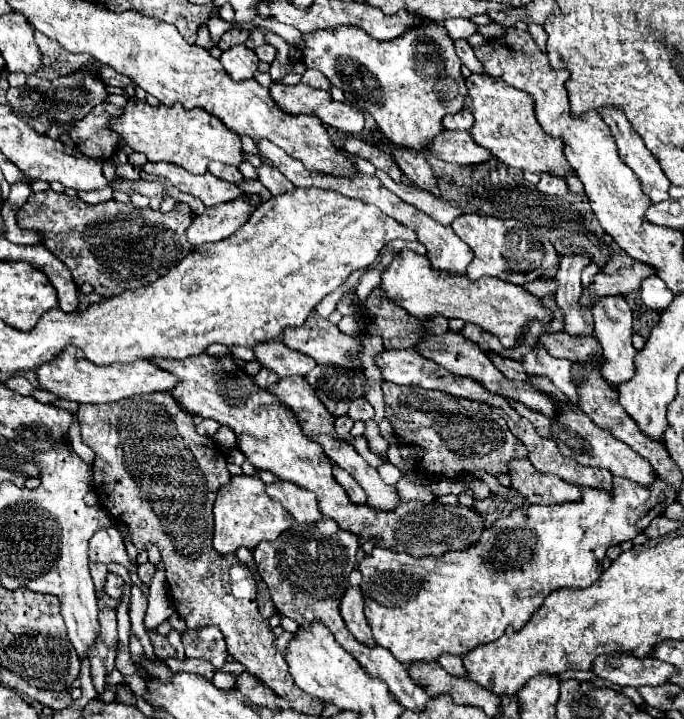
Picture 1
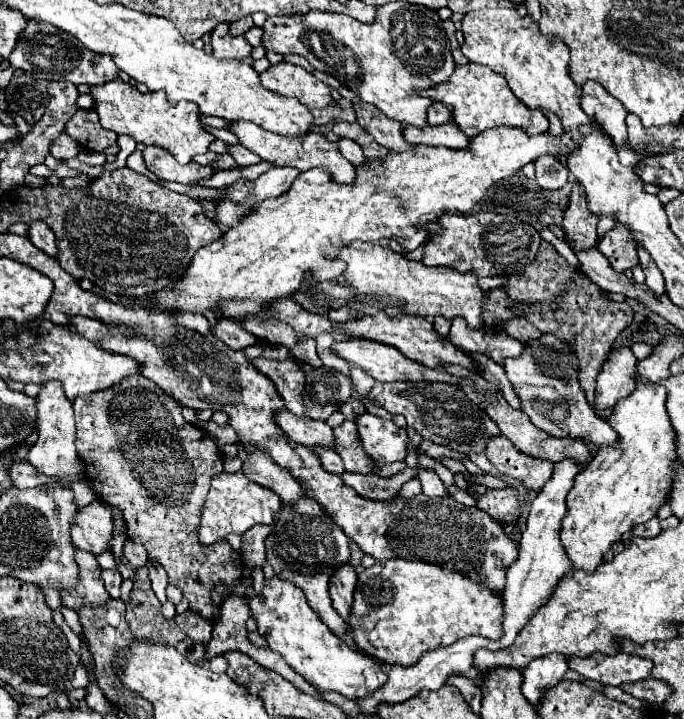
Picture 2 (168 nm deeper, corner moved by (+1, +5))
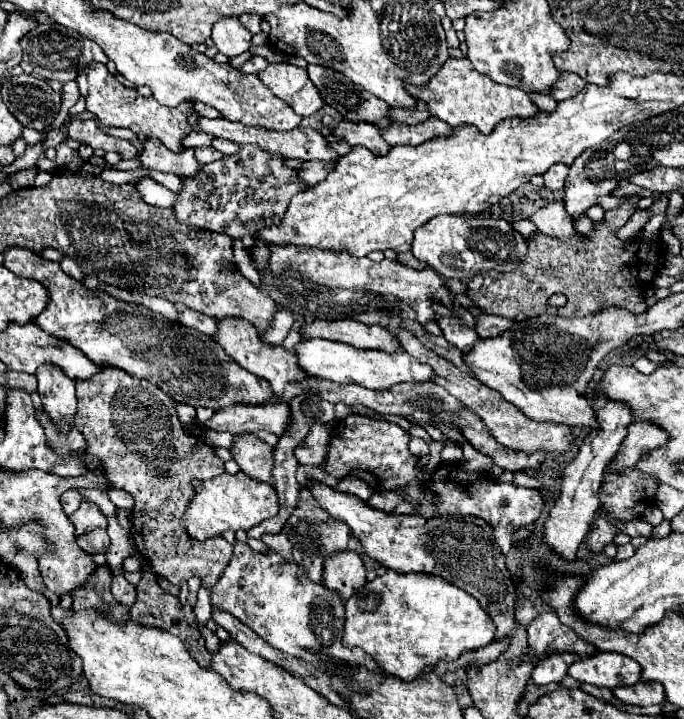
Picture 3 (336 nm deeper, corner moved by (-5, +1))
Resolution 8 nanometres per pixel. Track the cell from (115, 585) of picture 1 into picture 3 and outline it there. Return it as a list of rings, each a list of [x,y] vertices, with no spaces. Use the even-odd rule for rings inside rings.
[[[114,576],[110,590],[112,590],[112,596],[116,598],[116,602],[120,602],[124,606],[132,606],[136,600],[136,588],[124,576]]]

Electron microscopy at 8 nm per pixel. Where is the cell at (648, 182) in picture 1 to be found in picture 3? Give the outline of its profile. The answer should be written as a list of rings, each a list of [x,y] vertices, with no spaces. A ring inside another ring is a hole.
[[[562,72],[562,80],[558,80],[556,84],[556,90],[552,94],[554,100],[562,102],[562,100],[568,100],[572,96],[576,96],[580,90],[584,90],[588,86],[588,80],[582,80],[578,74],[568,74],[568,72]]]

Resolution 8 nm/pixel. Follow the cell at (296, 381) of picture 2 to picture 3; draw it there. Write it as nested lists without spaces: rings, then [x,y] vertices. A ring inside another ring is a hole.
[[[224,320],[224,322],[218,322],[218,334],[214,336],[214,340],[242,368],[246,368],[248,372],[252,372],[252,374],[256,374],[260,378],[266,378],[272,384],[272,390],[274,390],[276,396],[282,396],[284,388],[288,384],[300,384],[306,378],[306,372],[298,366],[296,354],[284,350],[282,346],[272,346],[272,344],[262,342],[258,330],[250,328],[250,324],[246,324],[244,320]]]

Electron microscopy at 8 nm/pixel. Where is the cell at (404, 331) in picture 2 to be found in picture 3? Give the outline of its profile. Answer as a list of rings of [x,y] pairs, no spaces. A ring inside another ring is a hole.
[[[314,320],[308,324],[302,334],[306,338],[326,338],[334,342],[344,342],[354,348],[368,348],[368,350],[384,350],[384,352],[396,352],[402,350],[400,340],[396,334],[388,332],[380,324],[360,324],[356,320]]]

